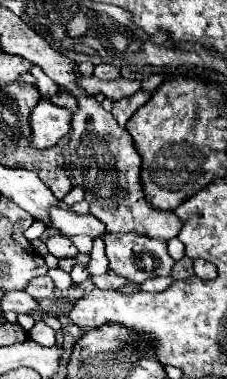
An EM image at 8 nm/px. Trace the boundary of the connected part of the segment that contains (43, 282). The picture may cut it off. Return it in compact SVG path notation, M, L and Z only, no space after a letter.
M43 275L43 277L35 277L27 287L25 291L33 297L33 299L51 299L53 297L53 291L55 291L55 285L51 281L49 275Z

